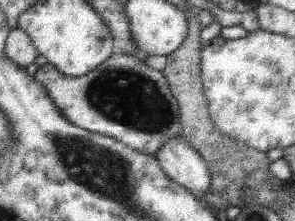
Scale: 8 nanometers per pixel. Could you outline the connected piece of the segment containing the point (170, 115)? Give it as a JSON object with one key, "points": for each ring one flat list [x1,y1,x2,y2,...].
{"points":[[118,51,107,57,97,69,89,71,83,77,67,77,59,73,49,62,37,70,35,81,41,83,49,95,51,102,60,109,60,113,72,125,80,129,111,137,134,151,155,156,157,151,170,139,181,136,178,102,173,97,164,74,149,66,139,56]]}

